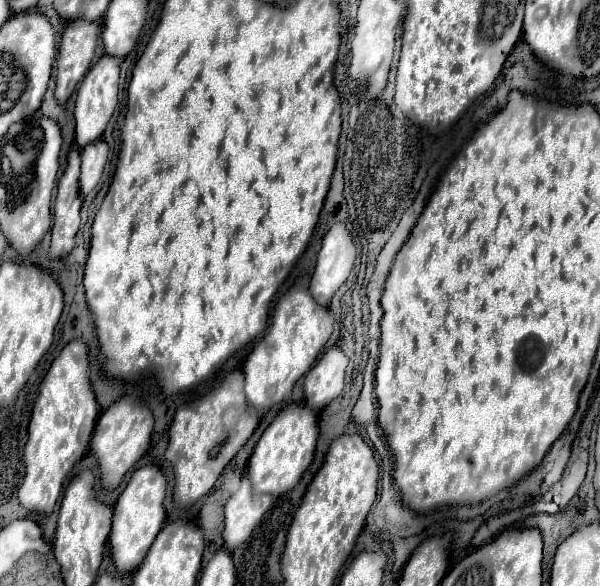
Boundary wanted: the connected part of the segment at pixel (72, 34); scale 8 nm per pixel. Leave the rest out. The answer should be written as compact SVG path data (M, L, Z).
M74 19L64 29L58 53L56 71L56 99L66 103L74 87L90 69L96 43L100 35L100 23L88 23L86 19Z

